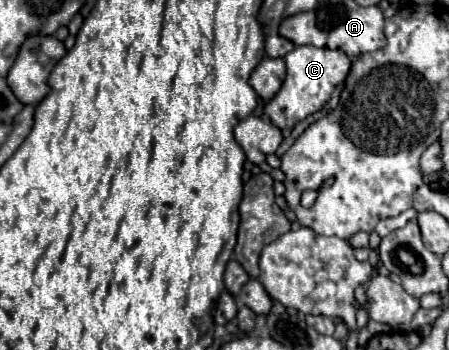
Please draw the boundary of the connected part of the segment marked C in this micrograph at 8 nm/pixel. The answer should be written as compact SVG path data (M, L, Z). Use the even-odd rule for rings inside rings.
M300 45L294 47L286 57L286 79L280 91L264 105L264 115L272 125L280 131L292 131L300 121L308 115L320 111L332 97L334 89L344 83L350 71L350 59L344 51L328 49L328 47L314 47L314 45Z

